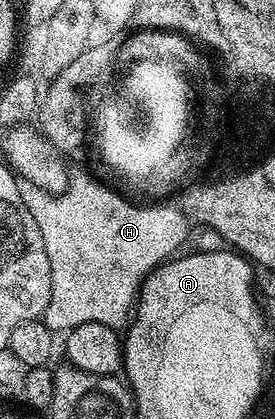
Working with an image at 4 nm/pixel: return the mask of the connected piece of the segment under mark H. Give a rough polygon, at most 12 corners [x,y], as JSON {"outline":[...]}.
{"outline":[[74,173],[20,183],[54,332],[124,327],[191,222]]}

